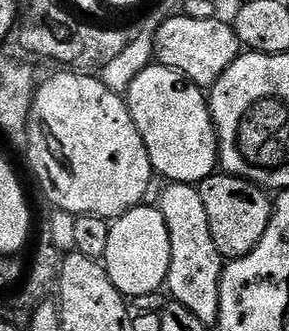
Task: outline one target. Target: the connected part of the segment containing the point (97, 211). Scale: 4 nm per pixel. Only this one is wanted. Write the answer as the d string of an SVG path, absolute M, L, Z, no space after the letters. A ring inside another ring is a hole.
M62 69L59 75L54 75L51 79L46 79L37 84L34 92L34 98L31 101L30 114L27 117L27 147L24 150L24 156L30 162L30 171L34 174L34 179L38 182L38 187L42 190L42 195L51 204L51 208L67 211L69 215L95 215L107 221L118 219L124 213L128 213L133 207L142 203L144 193L148 189L148 185L155 178L156 172L152 161L148 157L148 149L144 149L144 141L140 137L140 129L136 129L136 125L132 121L132 113L128 109L125 98L119 92L108 89L108 85L104 85L101 78L92 76L90 73L82 73L86 75L77 75L77 70Z

